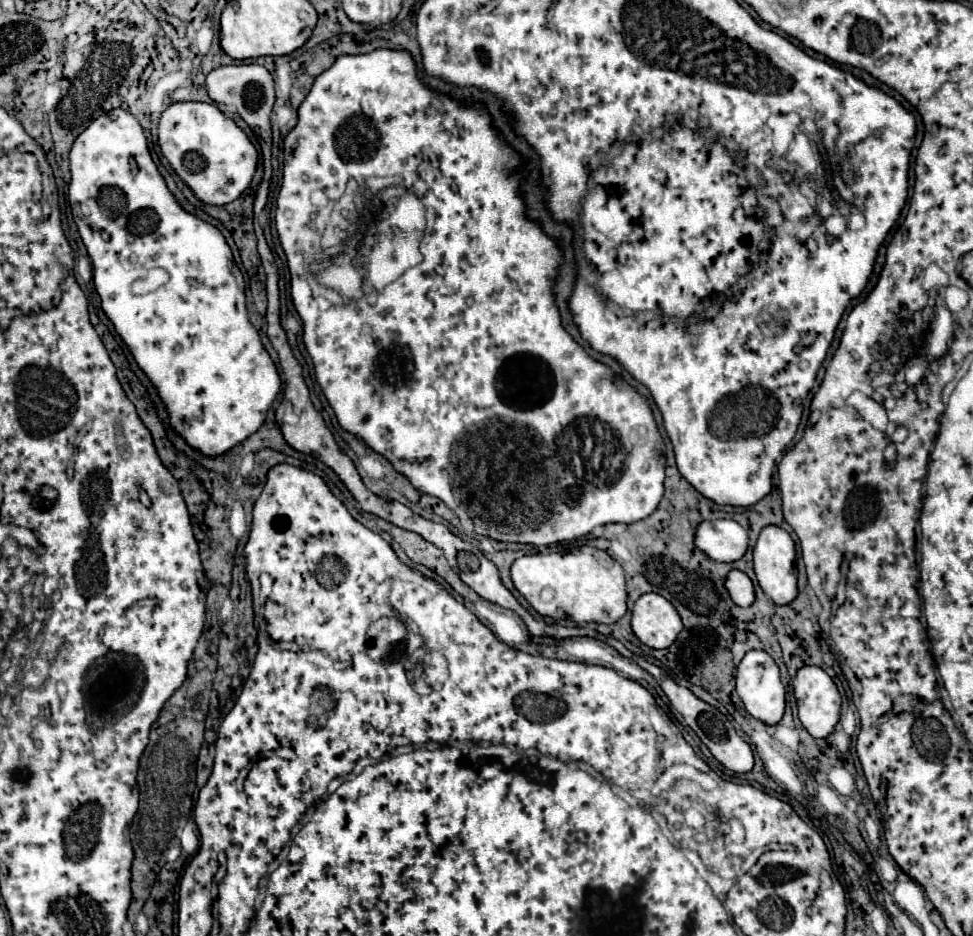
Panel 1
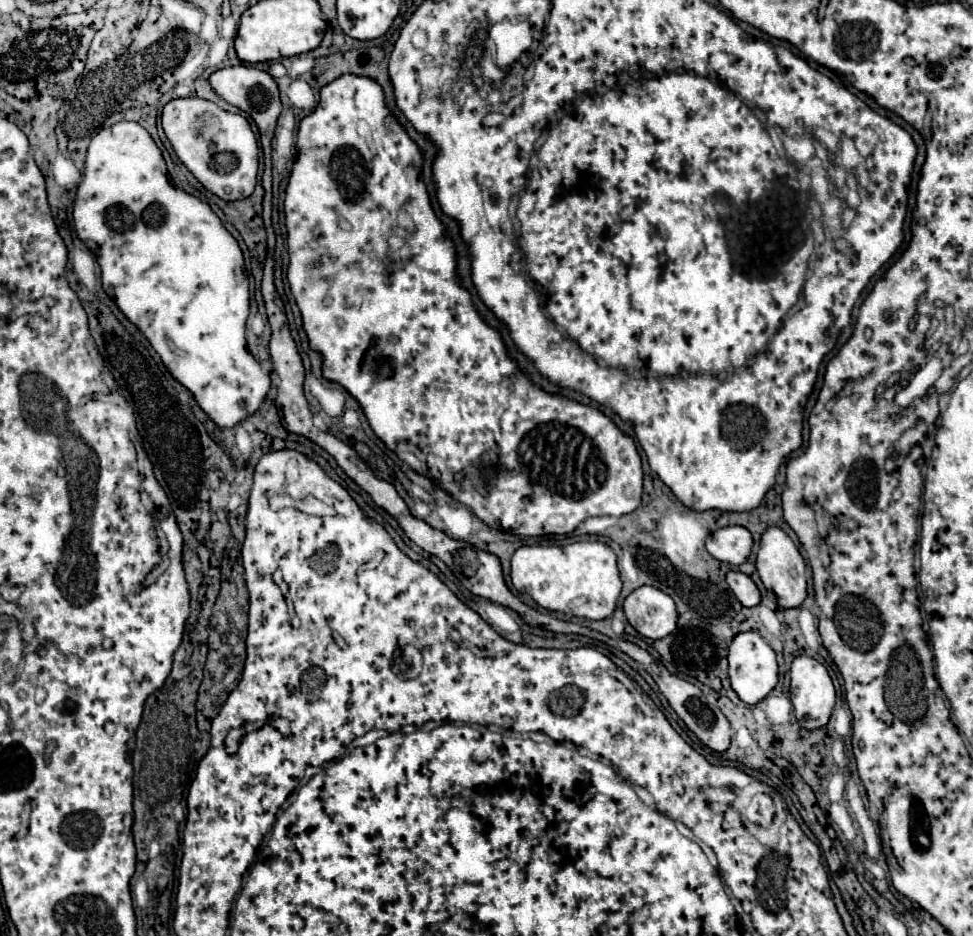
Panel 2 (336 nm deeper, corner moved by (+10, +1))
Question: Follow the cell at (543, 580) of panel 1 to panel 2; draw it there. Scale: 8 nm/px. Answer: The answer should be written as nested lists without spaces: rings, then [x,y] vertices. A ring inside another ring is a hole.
[[[598,540],[580,541],[565,546],[538,544],[519,547],[511,557],[511,581],[519,593],[533,597],[543,609],[585,619],[607,619],[615,611],[621,593],[621,579],[617,571],[615,553],[609,545]]]

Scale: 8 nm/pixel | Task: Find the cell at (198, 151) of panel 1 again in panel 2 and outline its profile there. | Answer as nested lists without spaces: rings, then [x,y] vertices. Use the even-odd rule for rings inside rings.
[[[197,97],[173,99],[163,107],[161,125],[181,163],[207,191],[225,201],[239,201],[253,193],[259,169],[259,147],[243,115],[227,113],[215,103]]]

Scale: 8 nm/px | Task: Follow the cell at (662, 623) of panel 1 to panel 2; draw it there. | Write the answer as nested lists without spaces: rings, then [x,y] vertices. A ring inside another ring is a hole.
[[[649,585],[627,595],[623,611],[629,625],[649,639],[663,639],[677,627],[675,601],[667,593]]]

